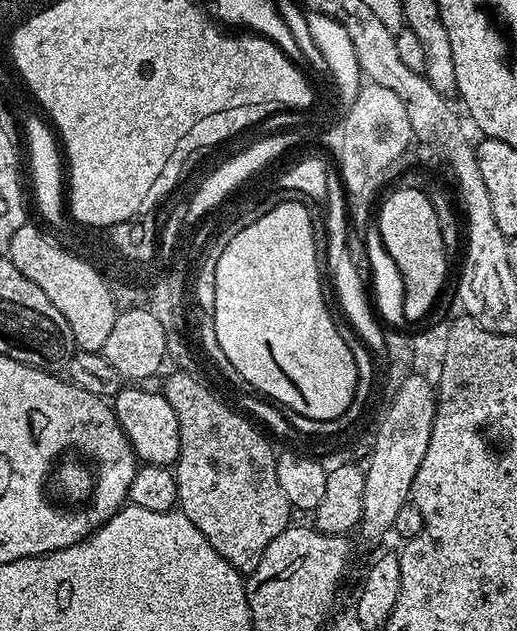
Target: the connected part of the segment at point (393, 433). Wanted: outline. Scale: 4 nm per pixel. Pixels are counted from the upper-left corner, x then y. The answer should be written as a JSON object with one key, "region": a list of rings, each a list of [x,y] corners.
{"region":[[[413,372],[405,380],[400,390],[391,395],[390,402],[366,458],[366,496],[362,498],[358,527],[358,534],[364,538],[380,538],[395,527],[398,511],[411,499],[414,476],[418,476],[422,456],[430,448],[430,432],[434,428],[436,391],[433,383],[428,383],[419,372]]]}

